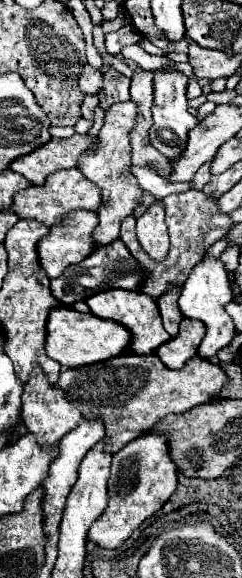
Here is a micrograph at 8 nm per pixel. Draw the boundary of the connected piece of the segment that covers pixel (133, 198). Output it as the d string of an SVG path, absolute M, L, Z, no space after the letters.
M124 101L118 105L112 105L106 111L104 117L104 125L98 133L98 147L94 149L94 153L84 153L78 159L78 169L86 175L86 179L94 181L104 195L104 205L98 209L98 217L100 217L100 225L94 229L94 239L100 245L108 245L112 241L118 239L120 233L120 223L124 217L132 215L136 211L136 207L142 205L142 189L138 187L136 177L130 173L130 157L132 157L132 149L130 149L130 131L136 127L136 117L138 117L138 103L136 101Z

